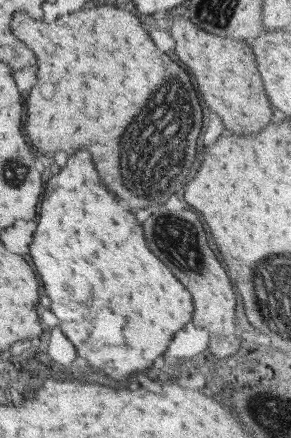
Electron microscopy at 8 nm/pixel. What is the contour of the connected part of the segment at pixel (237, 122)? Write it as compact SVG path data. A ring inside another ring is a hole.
M174 18L172 38L174 40L182 38L182 40L176 40L176 52L180 60L194 74L198 92L202 94L204 102L210 106L214 114L220 116L220 120L228 130L250 134L250 132L262 130L270 122L272 118L270 102L264 94L262 78L258 74L252 48L246 42L222 40L220 36L211 32L196 30L194 24L188 24L180 18Z

